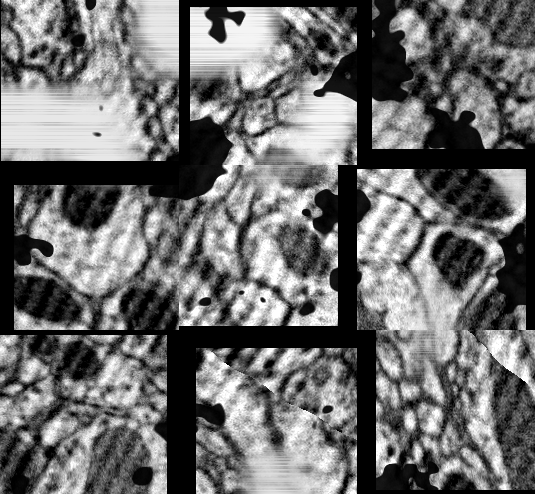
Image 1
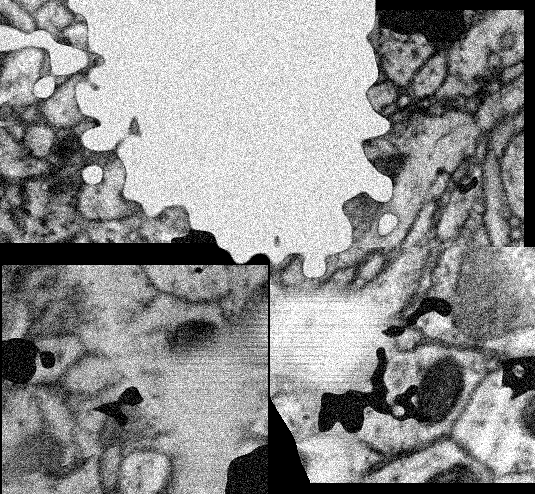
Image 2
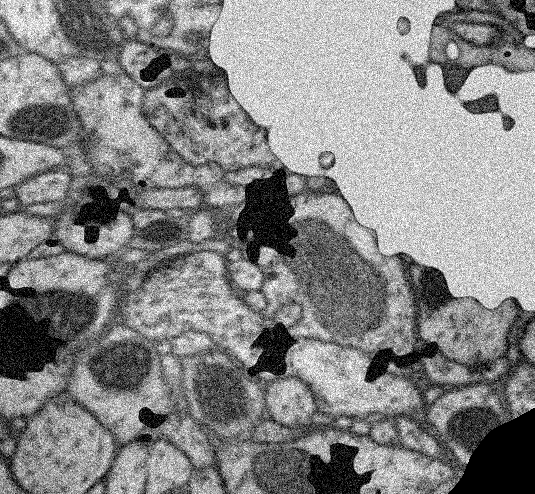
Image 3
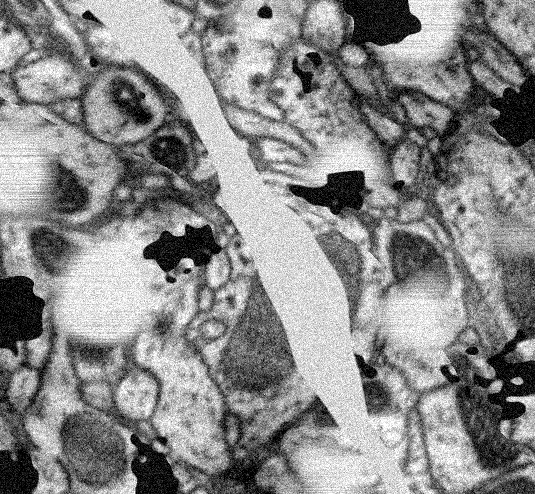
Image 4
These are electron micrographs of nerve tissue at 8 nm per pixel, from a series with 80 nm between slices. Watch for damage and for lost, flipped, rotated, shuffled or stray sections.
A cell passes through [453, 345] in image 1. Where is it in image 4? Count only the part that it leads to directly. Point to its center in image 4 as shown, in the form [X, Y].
[403, 162]

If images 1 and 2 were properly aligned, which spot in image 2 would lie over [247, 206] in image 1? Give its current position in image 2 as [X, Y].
[69, 391]

